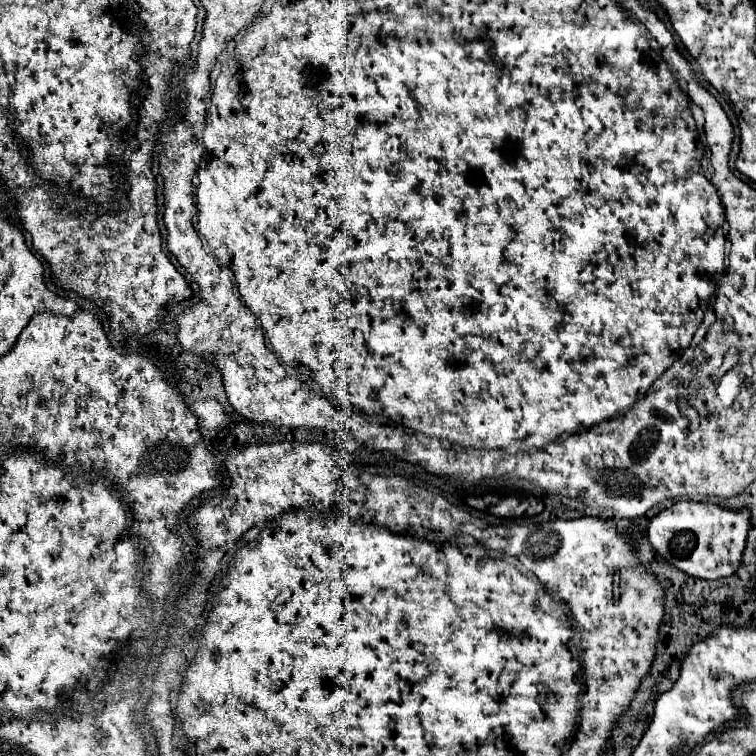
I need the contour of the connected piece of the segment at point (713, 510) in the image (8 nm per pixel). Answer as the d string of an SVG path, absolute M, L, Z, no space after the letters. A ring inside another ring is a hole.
M675 502L671 508L663 510L651 520L647 536L651 546L671 566L695 578L717 580L737 572L747 544L749 526L749 506L743 506L741 510L729 510L711 502Z

